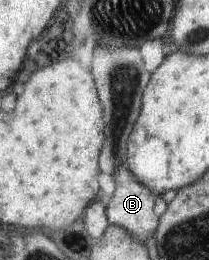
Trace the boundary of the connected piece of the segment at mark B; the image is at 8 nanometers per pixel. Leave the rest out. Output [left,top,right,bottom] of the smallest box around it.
[106,160,160,244]

